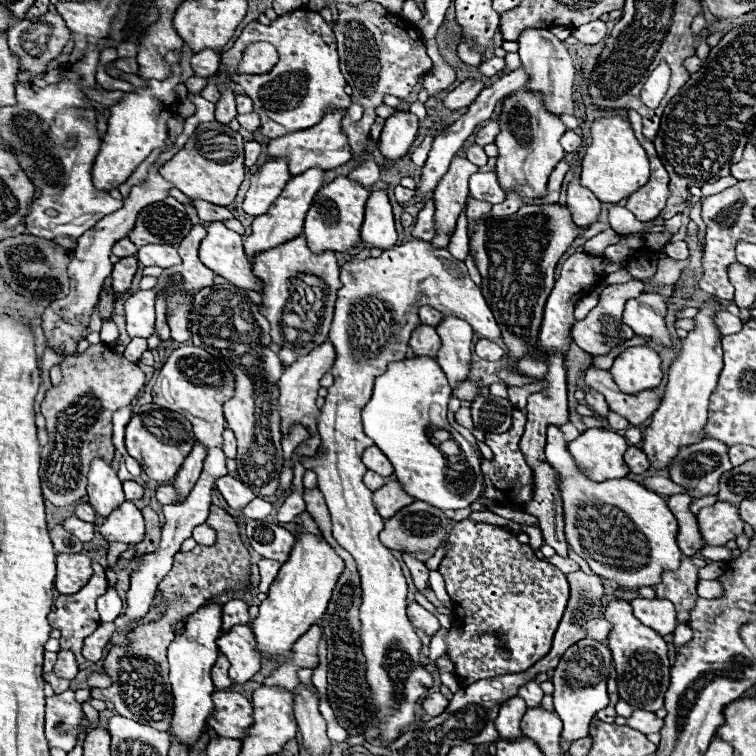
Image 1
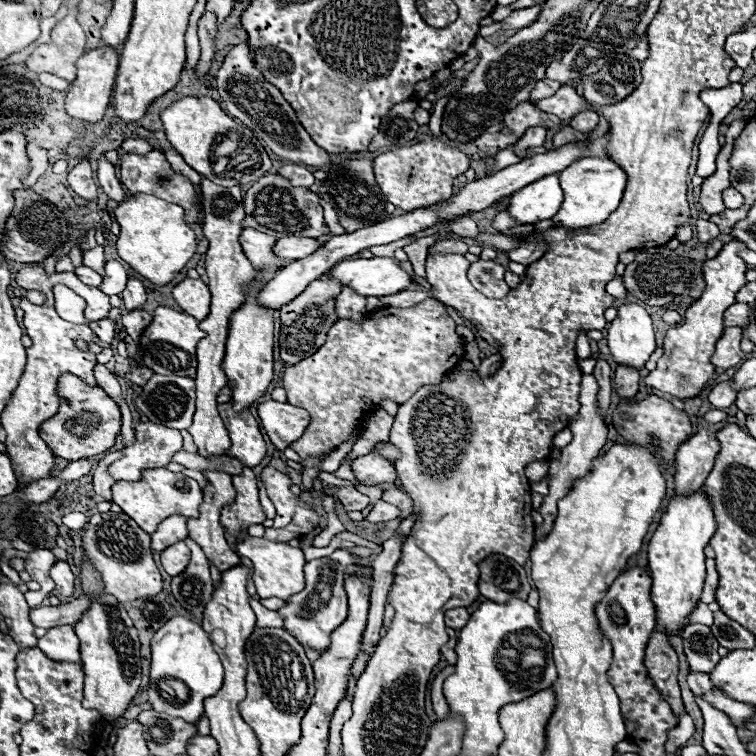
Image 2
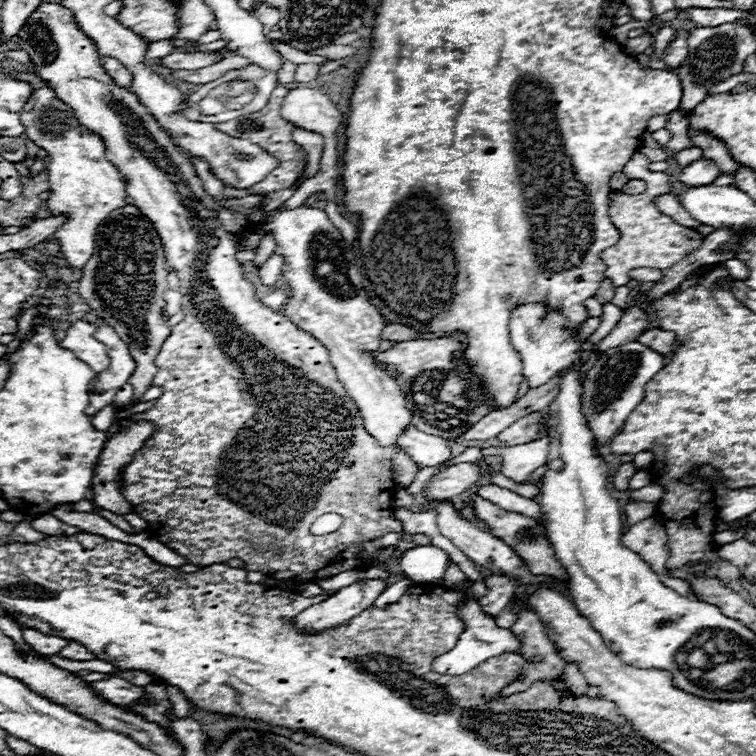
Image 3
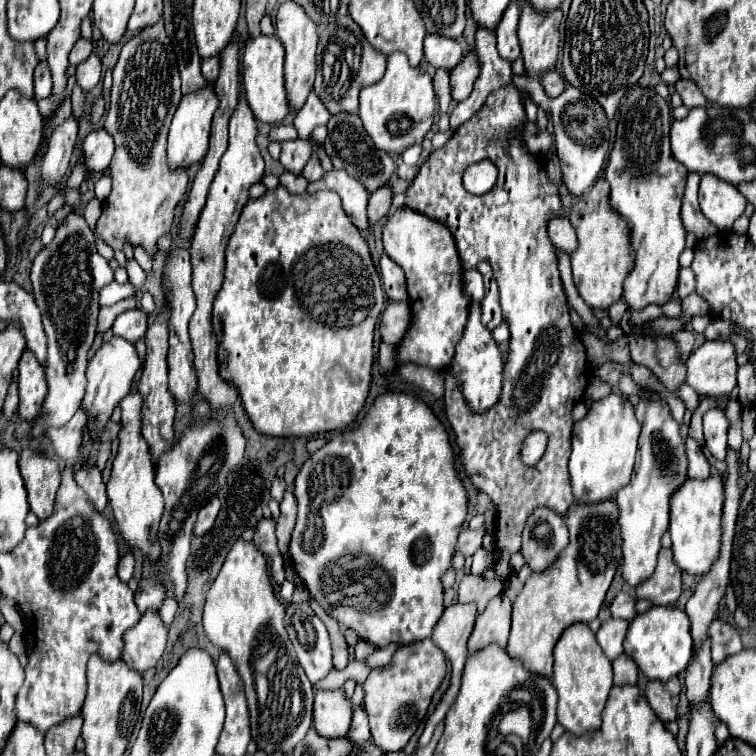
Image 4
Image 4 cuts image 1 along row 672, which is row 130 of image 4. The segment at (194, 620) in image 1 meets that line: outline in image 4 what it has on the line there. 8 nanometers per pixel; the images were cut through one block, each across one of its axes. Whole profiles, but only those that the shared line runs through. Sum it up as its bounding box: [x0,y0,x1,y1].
[168,88,218,170]

